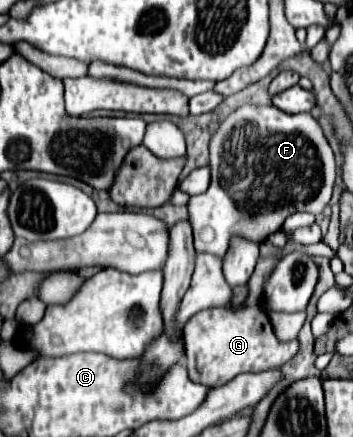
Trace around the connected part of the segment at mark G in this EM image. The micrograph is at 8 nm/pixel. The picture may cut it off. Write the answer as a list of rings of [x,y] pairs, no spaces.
[[[258,259],[254,275],[250,277],[250,295],[246,299],[246,307],[242,311],[226,311],[226,309],[204,309],[196,313],[184,327],[185,355],[190,379],[202,383],[206,387],[218,387],[228,383],[240,373],[248,371],[266,371],[270,367],[280,367],[288,363],[300,349],[300,341],[280,341],[266,319],[264,309],[260,307],[260,291],[262,279],[266,279],[266,271],[274,267],[278,259]]]

